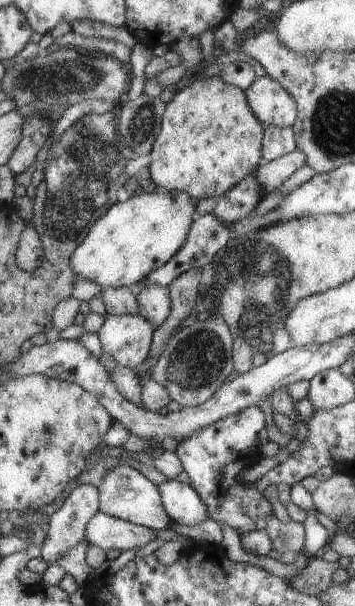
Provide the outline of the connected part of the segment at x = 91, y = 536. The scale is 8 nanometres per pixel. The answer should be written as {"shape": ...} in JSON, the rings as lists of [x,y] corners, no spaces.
{"shape":[[[97,511],[85,525],[84,540],[88,545],[100,549],[120,549],[122,552],[133,547],[143,547],[155,539],[152,530],[131,524]]]}

